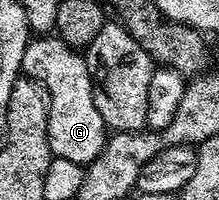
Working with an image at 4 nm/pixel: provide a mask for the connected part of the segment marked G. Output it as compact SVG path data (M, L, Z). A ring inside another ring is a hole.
M37 35L30 40L29 45L23 51L21 73L43 82L49 92L49 146L54 157L67 159L82 167L90 165L103 151L107 140L107 130L103 123L103 115L99 115L95 107L93 79L87 71L84 56L67 43L63 43L56 35Z

